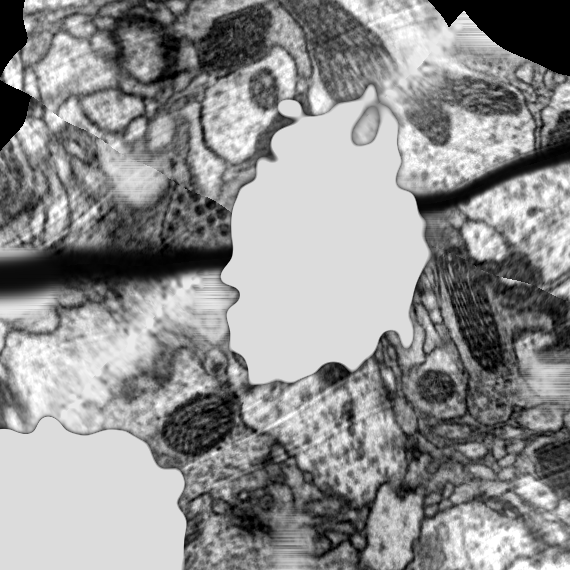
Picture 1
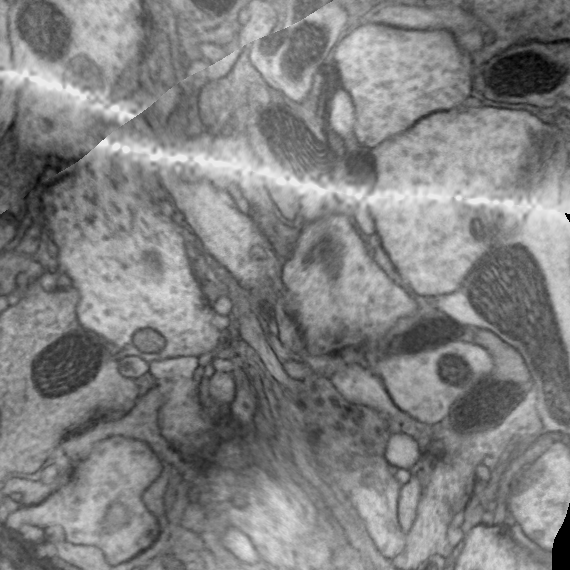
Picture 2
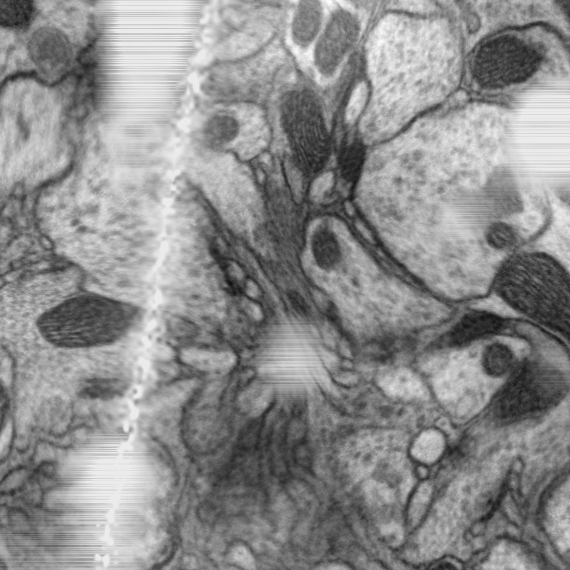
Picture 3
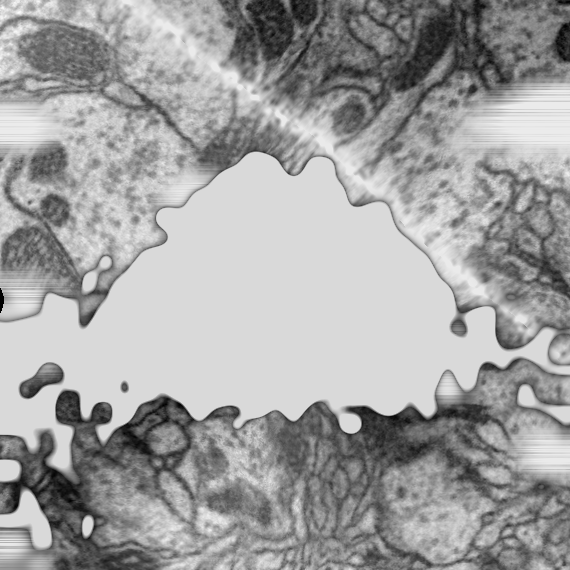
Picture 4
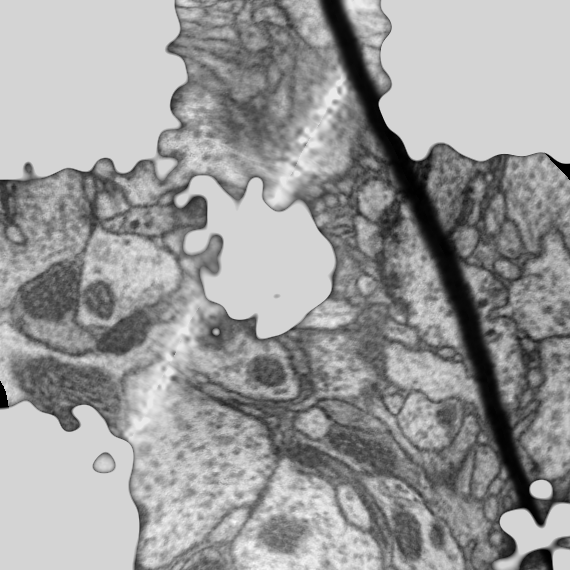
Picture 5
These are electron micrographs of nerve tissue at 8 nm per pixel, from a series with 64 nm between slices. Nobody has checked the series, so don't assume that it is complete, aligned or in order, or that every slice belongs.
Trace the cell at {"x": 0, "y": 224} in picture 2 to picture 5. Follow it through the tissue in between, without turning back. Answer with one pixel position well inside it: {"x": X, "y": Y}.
{"x": 507, "y": 243}

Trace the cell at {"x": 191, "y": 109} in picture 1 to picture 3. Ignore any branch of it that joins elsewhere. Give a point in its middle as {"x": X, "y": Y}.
{"x": 400, "y": 384}

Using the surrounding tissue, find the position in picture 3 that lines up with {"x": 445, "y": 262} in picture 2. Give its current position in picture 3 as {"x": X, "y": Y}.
{"x": 471, "y": 271}

